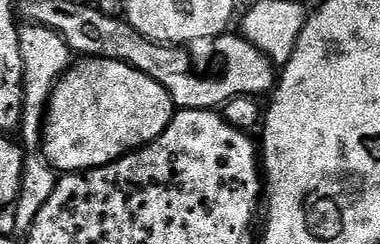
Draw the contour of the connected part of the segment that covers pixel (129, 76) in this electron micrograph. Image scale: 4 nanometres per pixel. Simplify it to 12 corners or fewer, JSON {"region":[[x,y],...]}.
{"region":[[81,56],[52,88],[45,162],[97,169],[158,139],[150,75]]}

